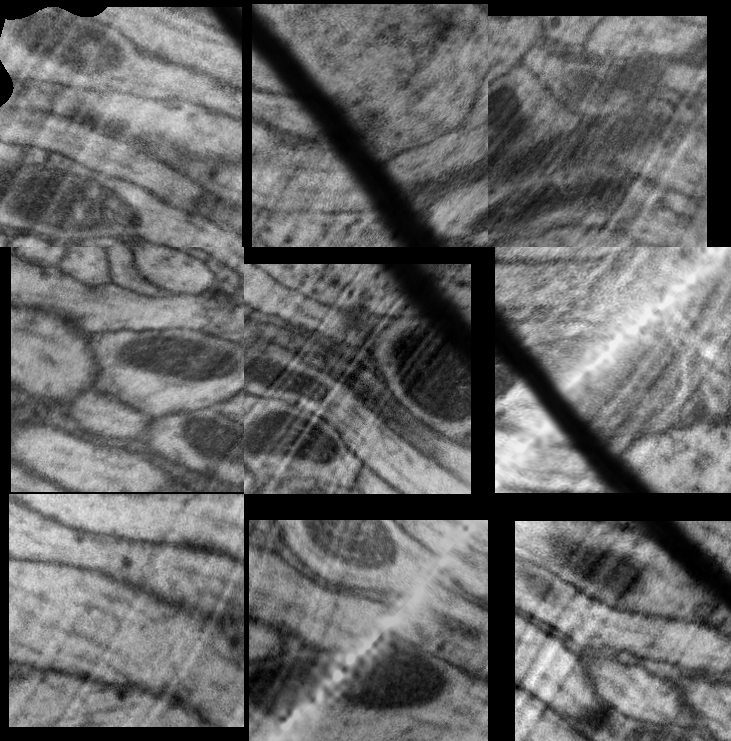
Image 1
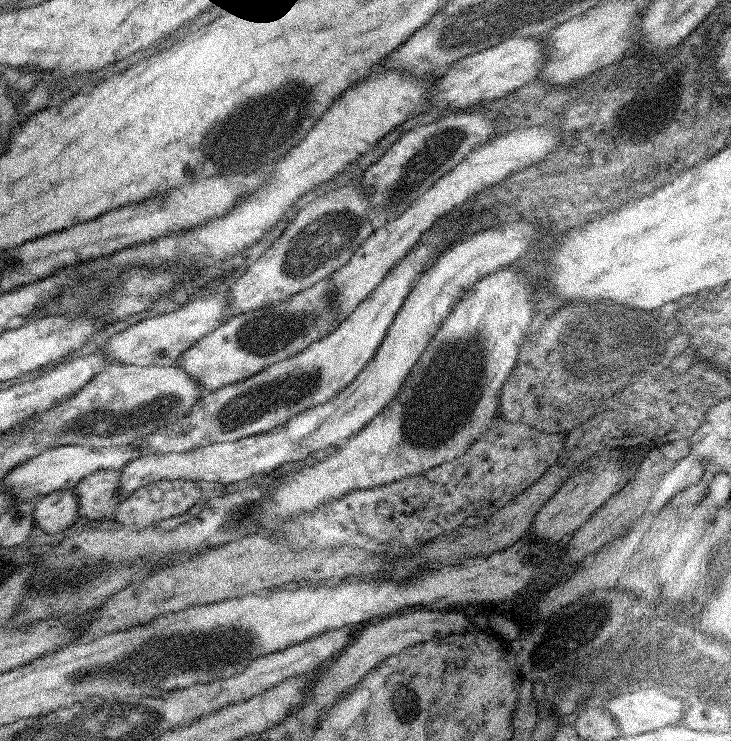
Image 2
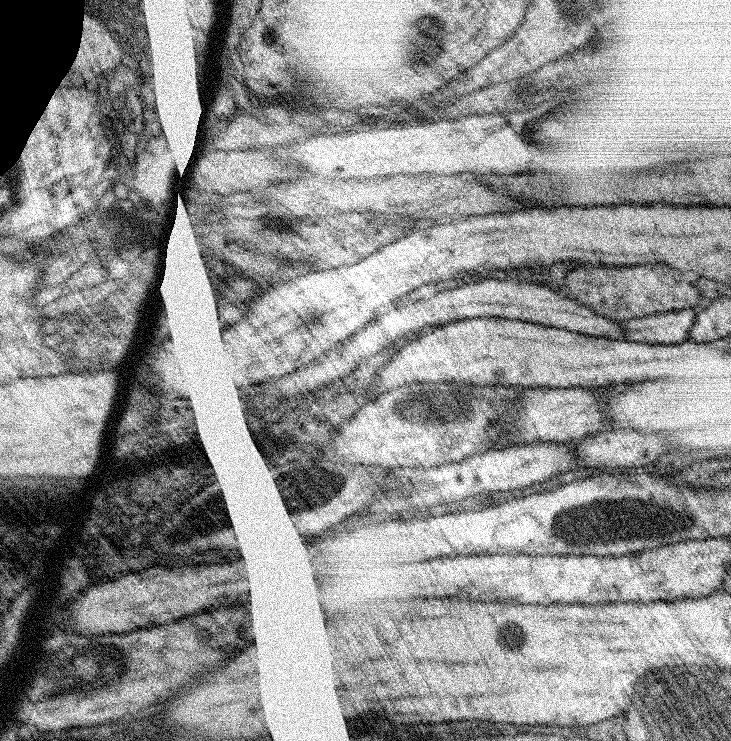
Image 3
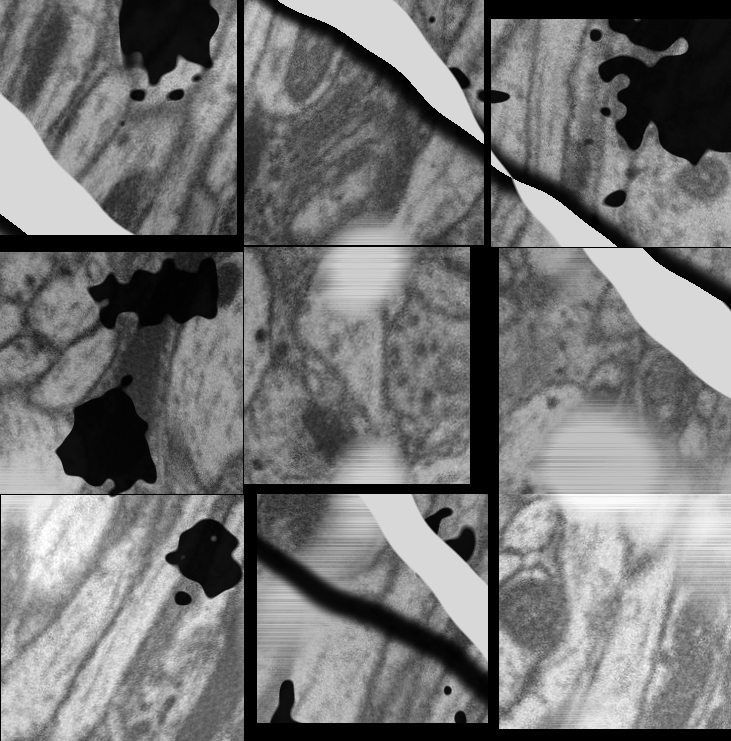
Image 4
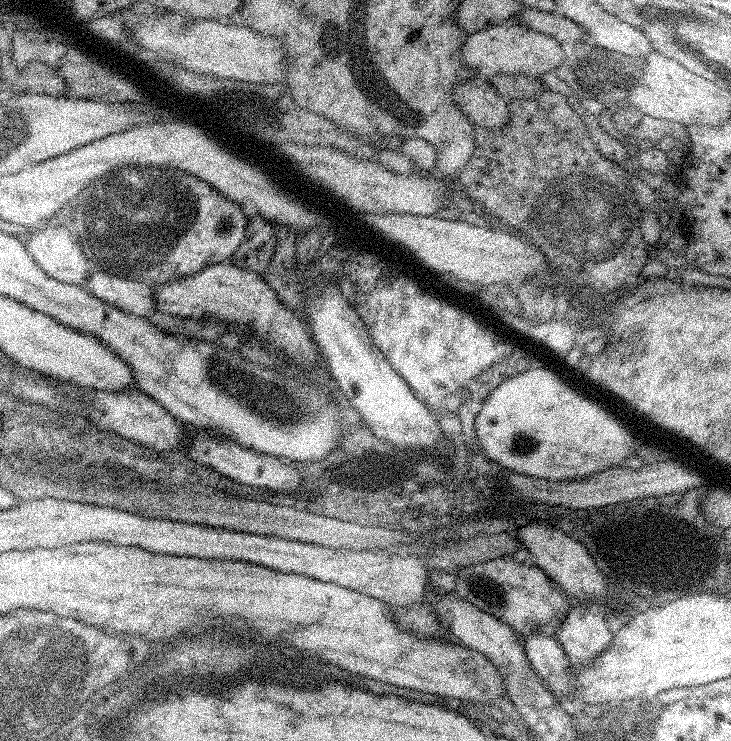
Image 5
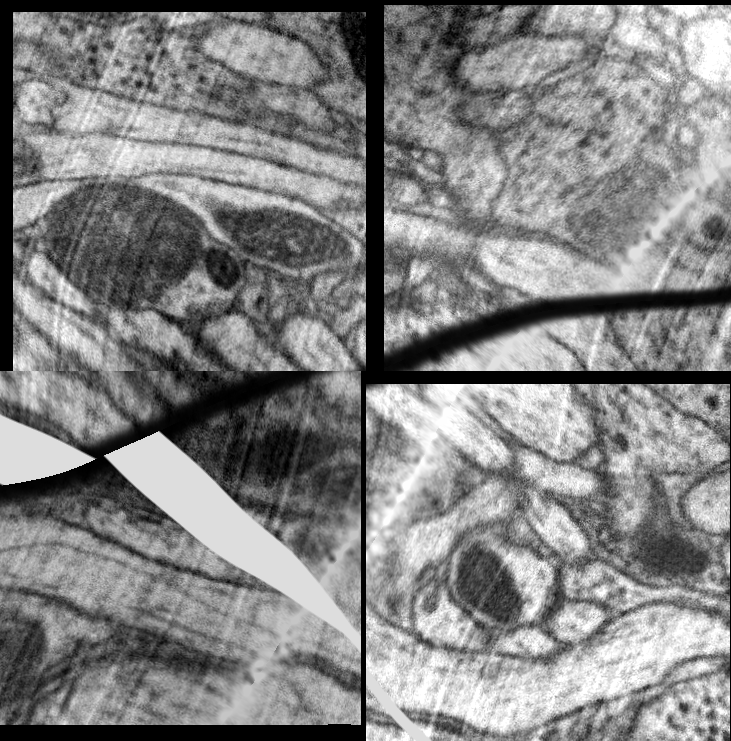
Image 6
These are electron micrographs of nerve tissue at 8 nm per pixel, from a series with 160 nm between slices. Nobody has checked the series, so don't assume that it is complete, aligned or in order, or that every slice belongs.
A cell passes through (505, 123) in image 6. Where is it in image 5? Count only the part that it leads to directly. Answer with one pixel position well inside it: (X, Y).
(481, 102)

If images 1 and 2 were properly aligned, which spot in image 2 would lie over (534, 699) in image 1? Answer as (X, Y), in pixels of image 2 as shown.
(401, 50)

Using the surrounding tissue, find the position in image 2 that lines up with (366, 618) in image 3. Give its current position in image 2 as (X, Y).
(292, 109)

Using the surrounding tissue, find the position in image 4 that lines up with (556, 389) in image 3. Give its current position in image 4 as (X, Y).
(151, 162)

